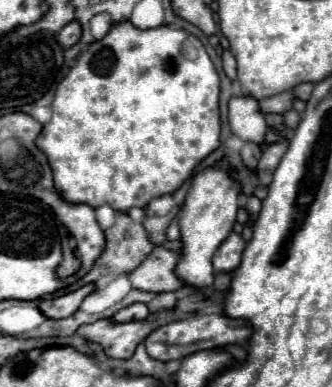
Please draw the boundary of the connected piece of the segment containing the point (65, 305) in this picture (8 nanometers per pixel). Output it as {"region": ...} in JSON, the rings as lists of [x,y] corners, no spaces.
{"region":[[[87,284],[75,292],[69,292],[65,296],[57,296],[57,298],[45,298],[39,302],[39,310],[43,316],[47,318],[67,318],[71,316],[79,304],[83,302],[85,296],[89,296],[93,292],[93,284]]]}

